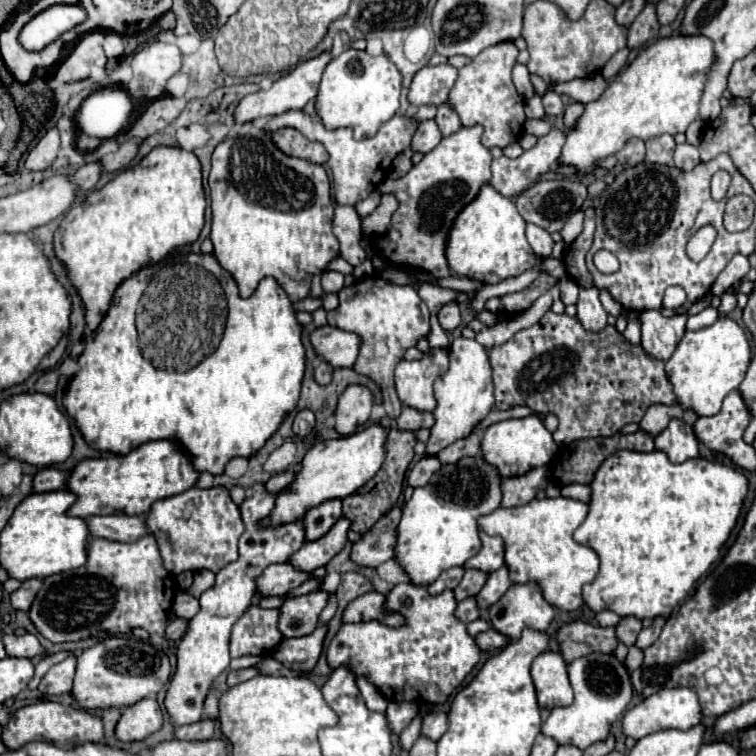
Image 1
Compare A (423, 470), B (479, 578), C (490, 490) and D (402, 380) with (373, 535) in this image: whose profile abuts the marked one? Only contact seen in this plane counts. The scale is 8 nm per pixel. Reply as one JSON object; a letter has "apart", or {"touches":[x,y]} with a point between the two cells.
{"A":"apart","B":"apart","C":{"touches":[395,532]},"D":"apart"}

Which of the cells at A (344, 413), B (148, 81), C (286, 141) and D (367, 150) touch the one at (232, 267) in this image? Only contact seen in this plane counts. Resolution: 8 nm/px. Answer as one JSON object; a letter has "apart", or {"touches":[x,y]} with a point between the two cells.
{"A":"apart","B":"apart","C":{"touches":[293,156]},"D":{"touches":[331,184]}}

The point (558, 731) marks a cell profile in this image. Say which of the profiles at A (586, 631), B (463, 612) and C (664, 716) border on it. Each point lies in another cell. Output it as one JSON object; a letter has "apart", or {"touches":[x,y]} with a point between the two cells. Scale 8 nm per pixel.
{"A":{"touches":[588,654]},"B":"apart","C":{"touches":[626,710]}}

